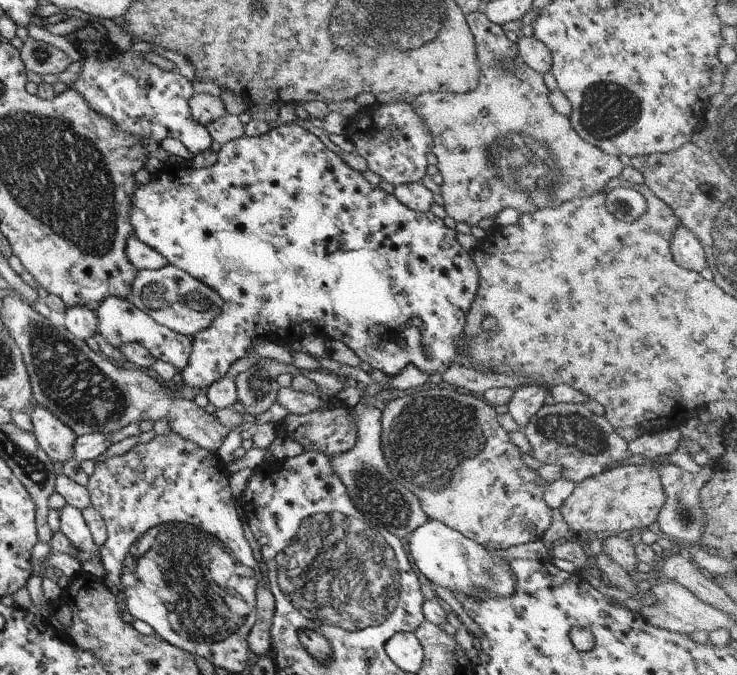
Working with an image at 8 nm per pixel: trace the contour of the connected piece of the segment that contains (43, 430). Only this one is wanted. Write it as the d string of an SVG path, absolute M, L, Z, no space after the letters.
M34 405L28 414L33 436L41 450L52 460L64 463L73 459L73 441L76 434L45 408Z

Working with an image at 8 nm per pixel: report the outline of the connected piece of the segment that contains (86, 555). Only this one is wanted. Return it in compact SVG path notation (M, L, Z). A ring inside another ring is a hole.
M65 505L59 509L58 530L67 538L75 548L79 561L85 562L97 556L98 547L92 540L91 533L83 520L80 510L71 505Z

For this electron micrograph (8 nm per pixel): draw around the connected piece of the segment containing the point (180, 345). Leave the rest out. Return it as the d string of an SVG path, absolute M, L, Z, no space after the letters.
M107 296L96 310L97 331L113 348L119 348L121 344L139 343L152 354L153 358L169 362L171 366L180 371L186 366L190 355L190 337L175 334L169 328L157 324L141 309L135 308L128 299Z

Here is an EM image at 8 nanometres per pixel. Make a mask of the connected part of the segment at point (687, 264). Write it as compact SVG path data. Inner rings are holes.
M685 223L675 228L669 250L673 260L685 270L699 273L706 267L707 258L701 241L685 226Z

